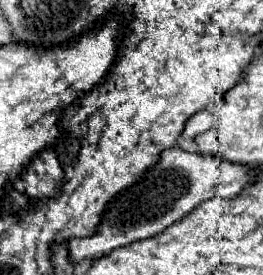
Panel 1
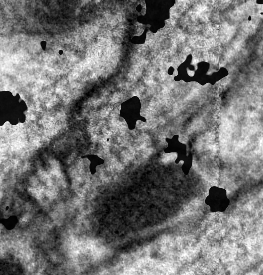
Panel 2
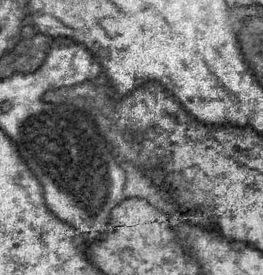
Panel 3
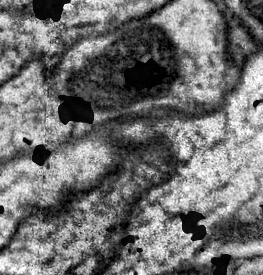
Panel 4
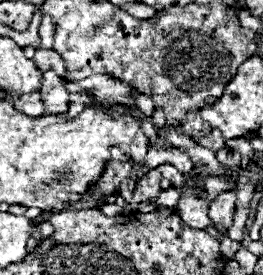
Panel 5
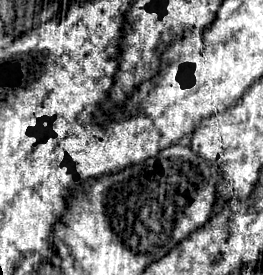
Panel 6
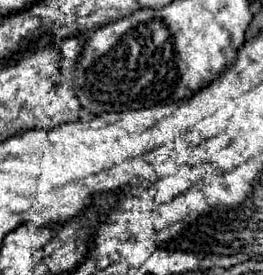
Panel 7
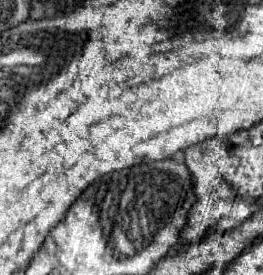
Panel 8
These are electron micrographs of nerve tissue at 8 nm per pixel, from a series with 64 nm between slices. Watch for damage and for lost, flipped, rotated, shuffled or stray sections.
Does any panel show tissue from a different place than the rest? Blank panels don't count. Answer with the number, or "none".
5

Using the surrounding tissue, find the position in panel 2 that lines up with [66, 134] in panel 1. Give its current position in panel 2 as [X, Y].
[66, 134]

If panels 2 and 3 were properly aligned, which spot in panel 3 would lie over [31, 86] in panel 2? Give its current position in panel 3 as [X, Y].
[170, 31]

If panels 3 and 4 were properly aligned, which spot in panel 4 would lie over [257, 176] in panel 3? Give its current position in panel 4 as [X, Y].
[72, 254]

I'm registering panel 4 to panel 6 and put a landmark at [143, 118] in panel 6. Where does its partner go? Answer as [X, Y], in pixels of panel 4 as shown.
[115, 153]

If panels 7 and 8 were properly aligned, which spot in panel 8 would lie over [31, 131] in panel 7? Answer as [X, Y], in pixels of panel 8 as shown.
[232, 131]

